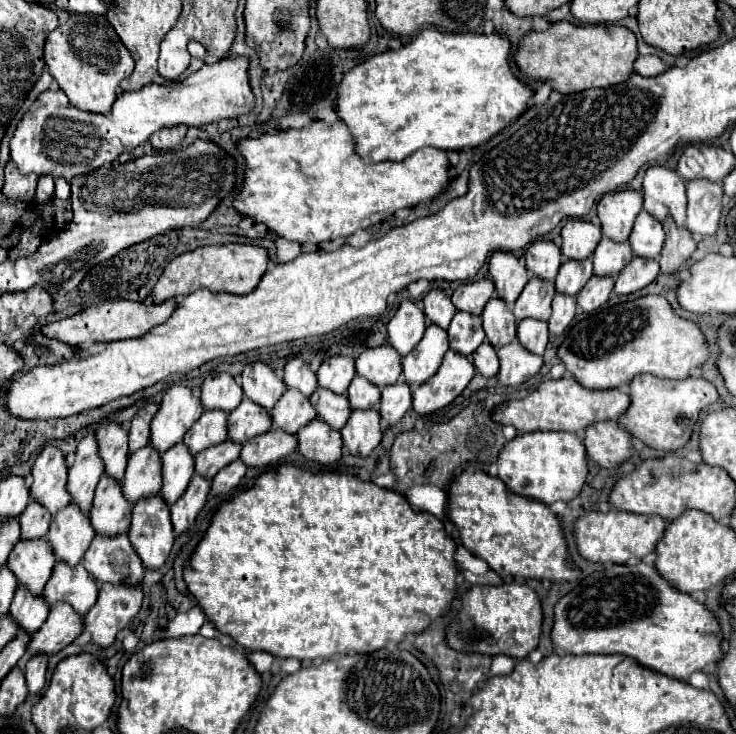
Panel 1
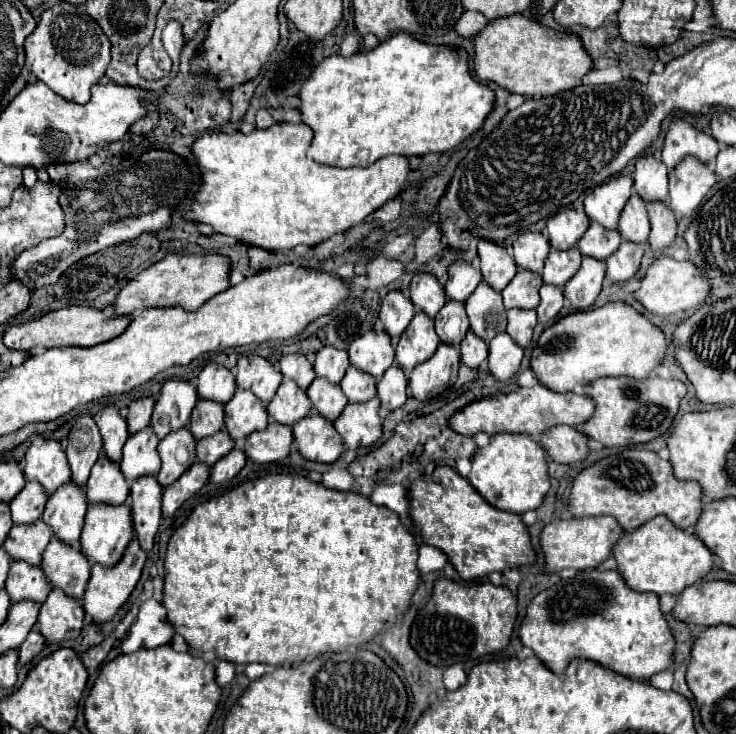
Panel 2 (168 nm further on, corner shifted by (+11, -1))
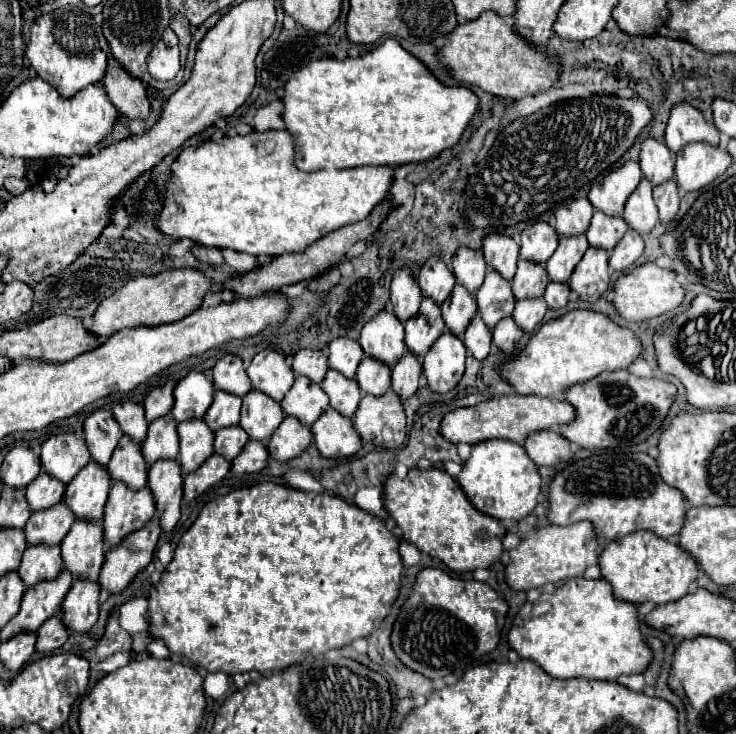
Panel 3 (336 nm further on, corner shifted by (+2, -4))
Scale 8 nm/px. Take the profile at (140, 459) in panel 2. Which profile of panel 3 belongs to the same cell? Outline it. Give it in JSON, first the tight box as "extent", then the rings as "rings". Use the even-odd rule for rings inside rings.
{"extent":[143,413,179,465],"rings":[[[167,413],[161,419],[155,419],[149,423],[149,433],[143,441],[143,457],[149,465],[153,465],[159,459],[175,459],[179,449],[177,441],[177,421],[173,421],[173,415]]]}

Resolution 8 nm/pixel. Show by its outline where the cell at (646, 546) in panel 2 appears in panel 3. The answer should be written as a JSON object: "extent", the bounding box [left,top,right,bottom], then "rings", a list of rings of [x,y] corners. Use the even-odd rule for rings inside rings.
{"extent":[599,531,699,605],"rings":[[[635,531],[623,539],[609,541],[599,555],[601,577],[611,583],[613,595],[619,601],[633,605],[653,601],[655,605],[665,605],[681,599],[689,593],[689,583],[697,579],[699,567],[691,555],[677,549],[677,543],[661,539],[651,531]]]}

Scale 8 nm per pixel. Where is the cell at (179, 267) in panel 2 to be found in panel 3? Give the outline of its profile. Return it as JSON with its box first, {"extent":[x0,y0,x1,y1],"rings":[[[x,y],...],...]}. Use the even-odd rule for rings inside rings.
{"extent":[87,269,213,339],"rings":[[[169,269],[169,271],[161,271],[159,275],[131,279],[121,289],[117,289],[111,297],[99,303],[99,307],[93,313],[93,321],[87,329],[99,339],[107,339],[113,333],[127,327],[141,327],[141,325],[151,327],[151,325],[173,323],[197,311],[211,285],[213,281],[197,269]]]}

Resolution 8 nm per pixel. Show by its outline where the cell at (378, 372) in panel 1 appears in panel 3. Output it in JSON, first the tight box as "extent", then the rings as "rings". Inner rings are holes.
{"extent":[359,309,407,367],"rings":[[[387,309],[377,313],[377,317],[361,329],[359,343],[365,355],[383,361],[389,367],[393,367],[407,351],[403,341],[403,323],[397,321],[397,317]]]}

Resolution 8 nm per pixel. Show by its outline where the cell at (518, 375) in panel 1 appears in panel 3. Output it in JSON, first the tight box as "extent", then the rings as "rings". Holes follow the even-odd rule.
{"extent":[493,317,523,355],"rings":[[[505,317],[493,327],[493,343],[505,355],[511,355],[515,351],[515,345],[517,345],[521,335],[523,335],[523,331],[521,331],[521,327],[517,327],[513,317]]]}

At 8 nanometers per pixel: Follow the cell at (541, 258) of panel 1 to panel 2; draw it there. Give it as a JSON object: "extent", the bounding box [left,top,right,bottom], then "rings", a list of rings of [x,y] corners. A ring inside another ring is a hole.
{"extent":[512,232,550,272],"rings":[[[522,232],[512,244],[512,248],[518,268],[532,272],[540,272],[550,254],[548,240],[538,232]]]}

